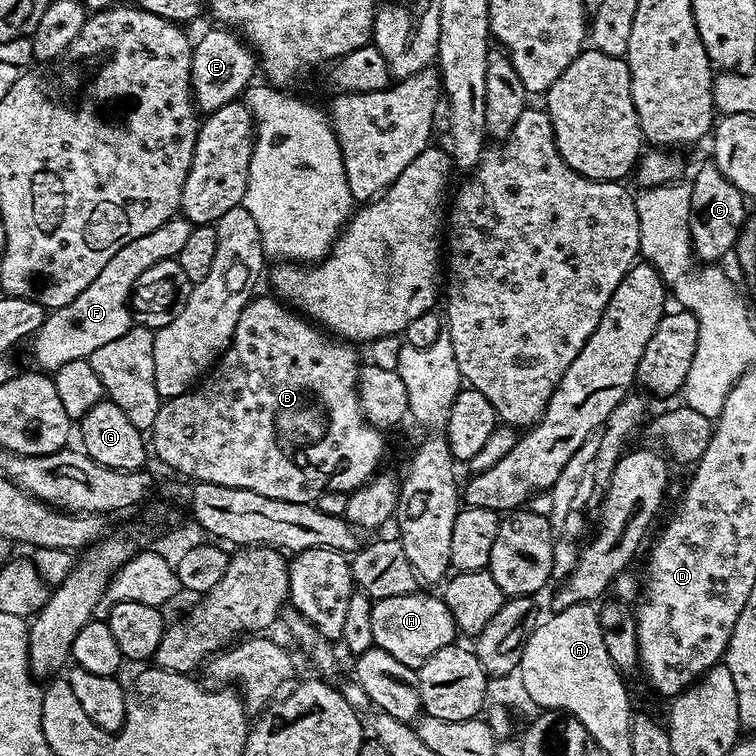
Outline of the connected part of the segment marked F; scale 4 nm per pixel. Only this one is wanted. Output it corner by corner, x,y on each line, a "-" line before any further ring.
173,218
158,226
158,230
150,230
150,234
142,234
142,238
134,238
102,266
102,274
74,298
61,308
53,308
44,317
44,324
31,337
32,360
37,369
45,374
56,373
66,362
87,360
98,346
106,346
106,342
114,342
114,338
122,338
126,330
133,327
134,316
130,311
130,297
136,280
145,272
163,260
174,258
182,250
186,238
190,238
193,225
189,220

